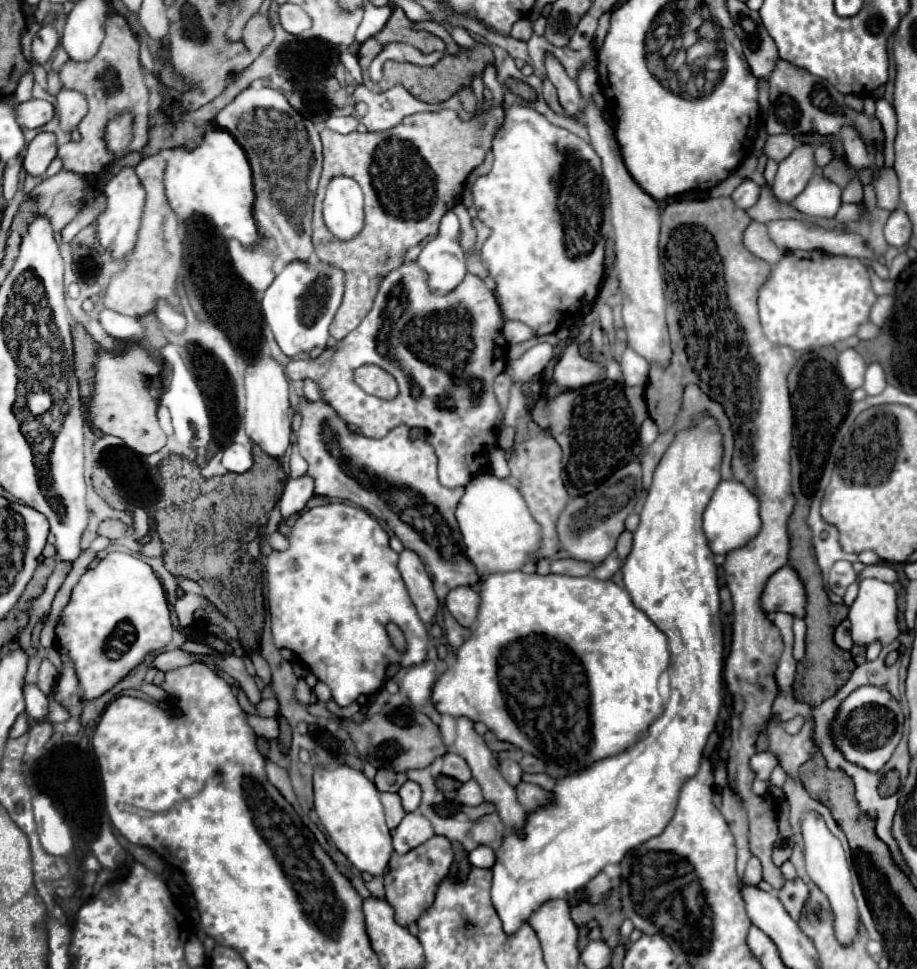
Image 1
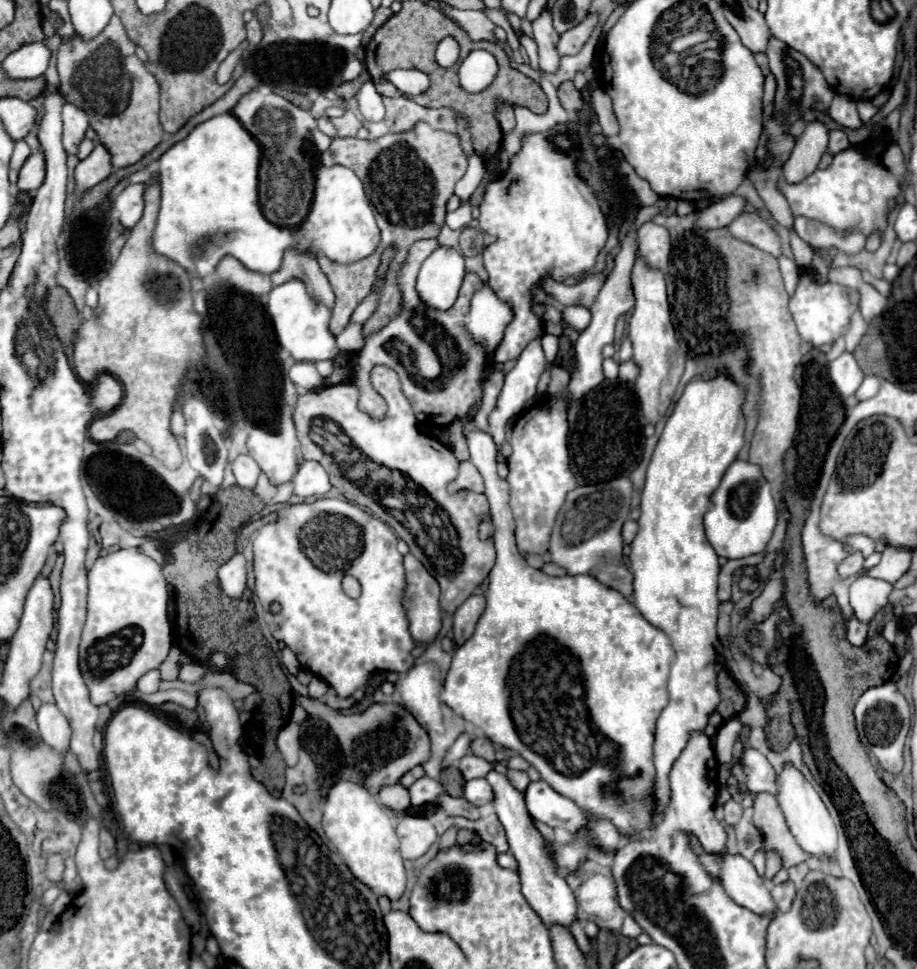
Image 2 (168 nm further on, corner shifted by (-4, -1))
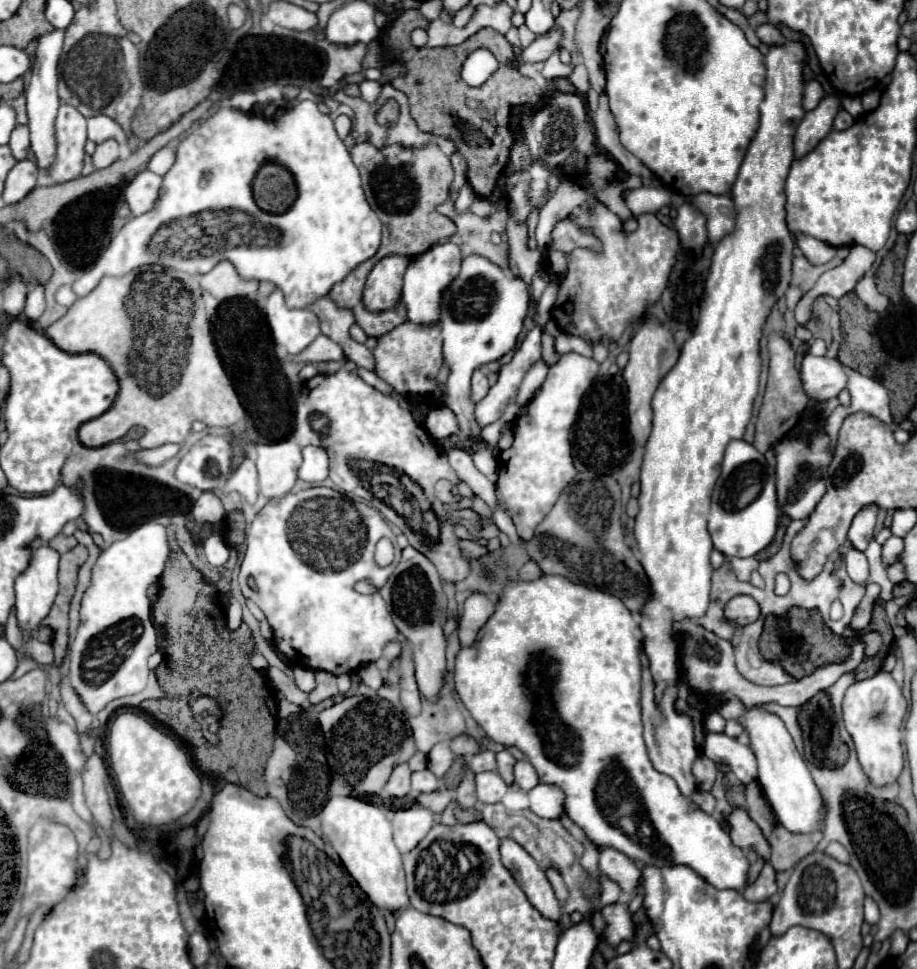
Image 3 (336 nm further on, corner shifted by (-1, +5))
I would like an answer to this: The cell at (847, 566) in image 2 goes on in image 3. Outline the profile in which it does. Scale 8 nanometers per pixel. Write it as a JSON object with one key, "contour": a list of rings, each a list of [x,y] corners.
{"contour":[[[869,505],[865,509],[861,509],[861,513],[857,513],[857,517],[851,523],[849,529],[849,541],[853,543],[855,549],[865,551],[869,539],[873,539],[873,527],[875,527],[875,519],[877,519],[877,507]]]}

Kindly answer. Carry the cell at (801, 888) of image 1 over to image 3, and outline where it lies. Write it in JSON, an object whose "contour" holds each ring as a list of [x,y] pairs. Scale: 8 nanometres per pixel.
{"contour":[[[765,863],[765,867],[763,867],[759,879],[757,879],[755,883],[751,883],[751,885],[743,891],[743,895],[745,895],[745,899],[749,899],[749,901],[767,901],[771,895],[777,893],[777,889],[779,889],[779,887],[777,887],[777,879],[775,879],[775,869],[773,869],[769,863]]]}

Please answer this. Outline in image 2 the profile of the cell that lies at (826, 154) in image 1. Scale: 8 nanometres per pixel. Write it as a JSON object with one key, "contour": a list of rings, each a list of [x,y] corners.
{"contour":[[[836,129],[836,131],[830,131],[830,143],[828,143],[828,151],[834,155],[842,149],[848,149],[850,147],[850,141],[848,141],[848,135],[846,131],[842,129]]]}

